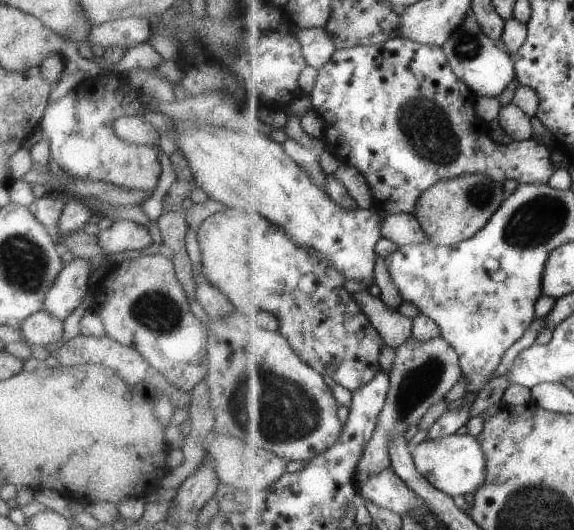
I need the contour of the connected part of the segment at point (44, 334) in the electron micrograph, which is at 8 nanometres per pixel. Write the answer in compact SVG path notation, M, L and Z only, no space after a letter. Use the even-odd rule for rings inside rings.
M47 310L32 313L22 323L21 341L30 345L46 346L63 339L63 320L53 317Z

